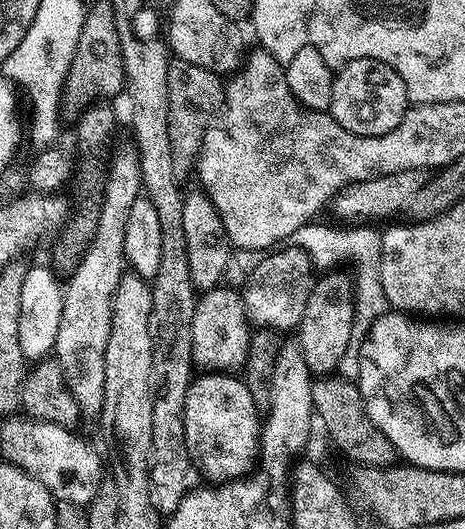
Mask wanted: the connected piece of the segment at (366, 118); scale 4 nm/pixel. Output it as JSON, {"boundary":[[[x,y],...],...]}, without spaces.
{"boundary":[[[362,58],[338,67],[333,80],[333,100],[329,112],[335,117],[337,124],[341,124],[341,128],[357,136],[380,138],[385,136],[385,132],[393,132],[393,128],[401,124],[407,109],[409,99],[405,80],[401,80],[401,76],[397,76],[397,72],[389,68],[389,64]]]}

